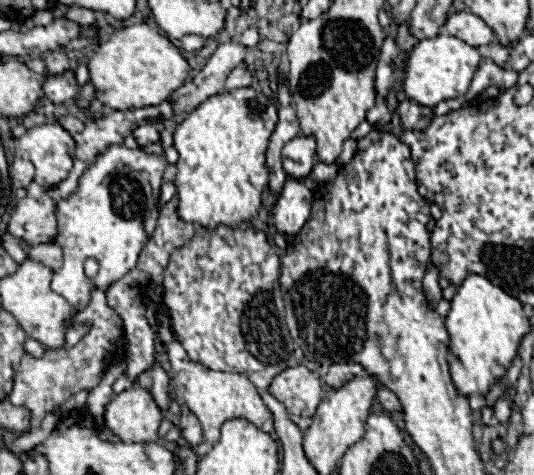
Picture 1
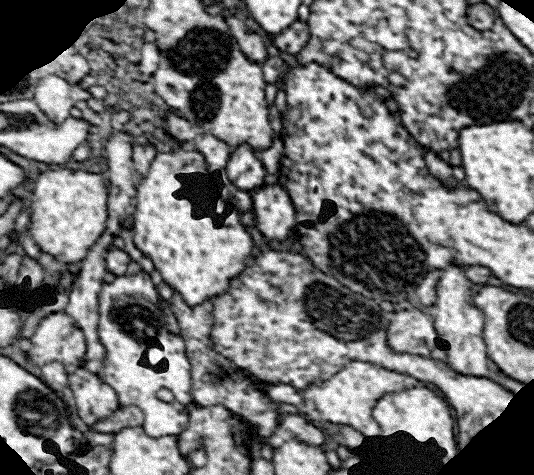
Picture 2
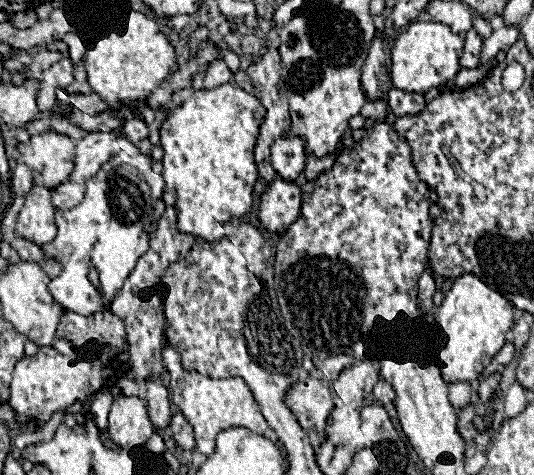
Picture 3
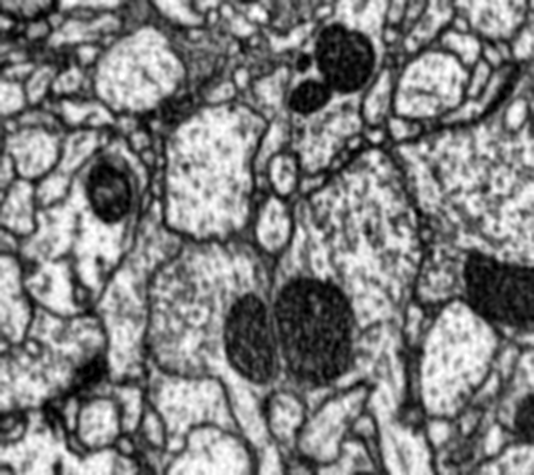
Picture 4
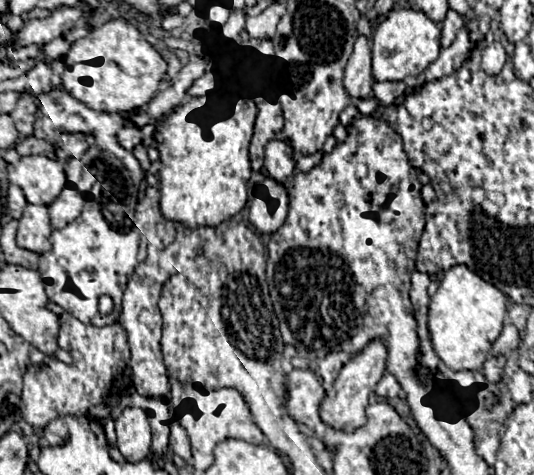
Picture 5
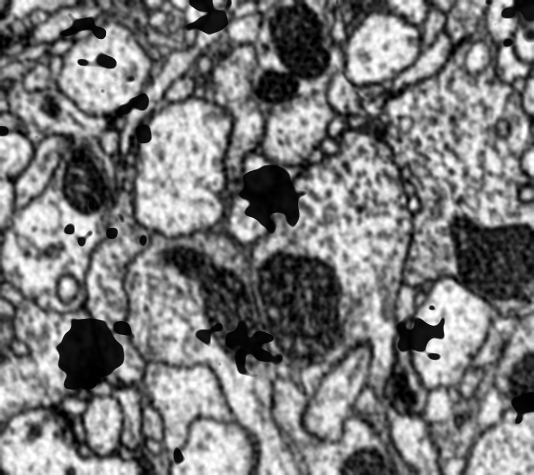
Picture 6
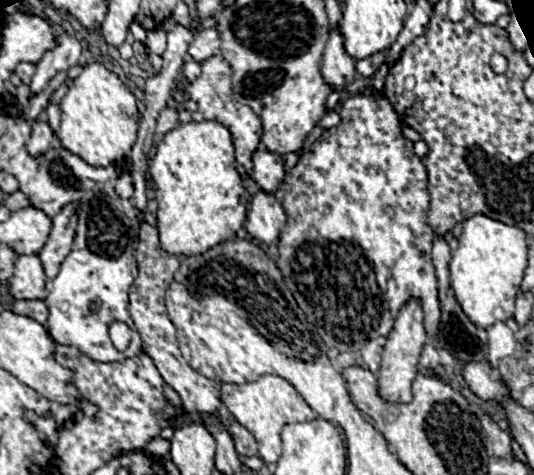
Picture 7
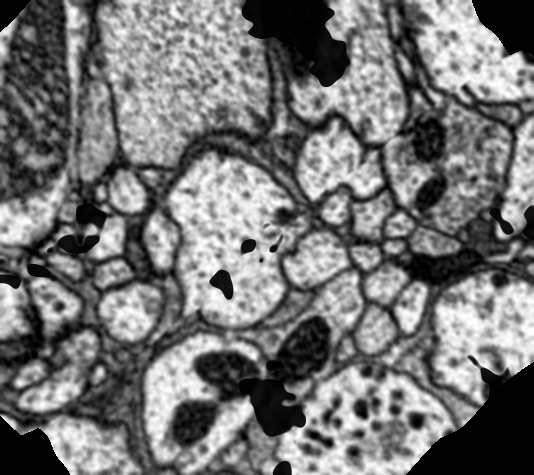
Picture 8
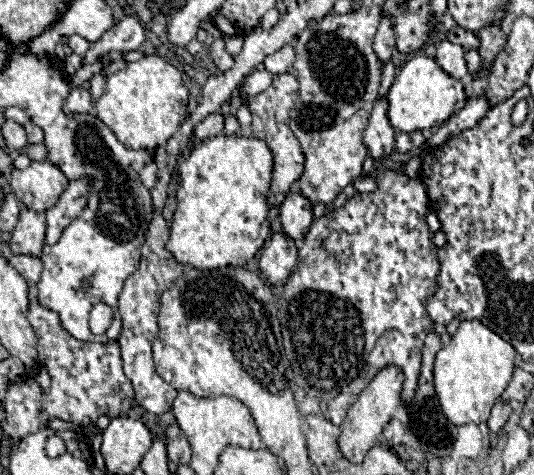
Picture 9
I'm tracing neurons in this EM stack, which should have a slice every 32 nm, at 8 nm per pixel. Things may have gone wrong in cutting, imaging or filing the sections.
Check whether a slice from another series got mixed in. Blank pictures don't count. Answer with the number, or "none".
8

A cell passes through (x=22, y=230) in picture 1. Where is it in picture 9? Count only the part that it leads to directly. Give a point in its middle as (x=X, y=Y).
(x=27, y=238)

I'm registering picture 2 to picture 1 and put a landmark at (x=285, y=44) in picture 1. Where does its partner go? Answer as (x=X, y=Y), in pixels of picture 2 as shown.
(x=155, y=98)

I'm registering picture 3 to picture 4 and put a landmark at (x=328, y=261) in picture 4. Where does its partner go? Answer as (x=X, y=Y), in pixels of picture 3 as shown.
(x=337, y=236)

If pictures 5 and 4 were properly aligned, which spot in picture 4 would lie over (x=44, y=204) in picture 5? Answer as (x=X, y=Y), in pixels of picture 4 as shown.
(x=31, y=179)

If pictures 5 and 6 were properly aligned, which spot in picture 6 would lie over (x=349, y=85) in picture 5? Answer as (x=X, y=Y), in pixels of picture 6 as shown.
(x=335, y=99)

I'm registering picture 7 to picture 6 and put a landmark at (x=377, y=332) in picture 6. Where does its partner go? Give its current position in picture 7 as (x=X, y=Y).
(x=422, y=289)

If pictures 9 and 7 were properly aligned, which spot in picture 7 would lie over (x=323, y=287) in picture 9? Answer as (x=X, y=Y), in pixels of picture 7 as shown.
(x=316, y=236)

